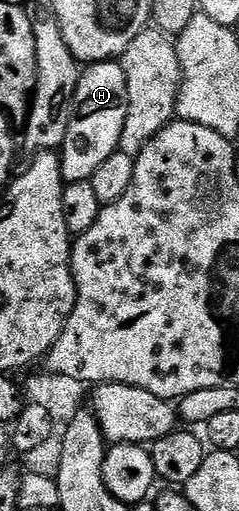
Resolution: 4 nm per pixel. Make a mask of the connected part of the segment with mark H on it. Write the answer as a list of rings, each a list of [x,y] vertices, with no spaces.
[[[94,62],[80,74],[69,106],[65,139],[59,148],[64,184],[90,180],[93,172],[110,155],[118,152],[125,115],[128,114],[127,105],[128,88],[120,62]]]

